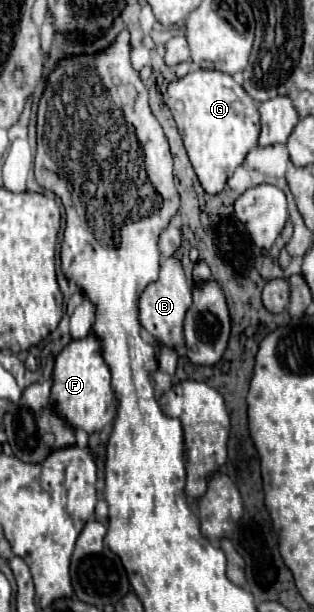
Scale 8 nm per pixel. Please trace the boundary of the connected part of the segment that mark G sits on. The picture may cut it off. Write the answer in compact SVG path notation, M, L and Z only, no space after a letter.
M197 69L169 83L167 107L173 113L199 183L211 195L223 191L235 167L239 167L245 155L253 147L257 147L259 111L255 101L239 83L235 83L231 75L221 71Z

